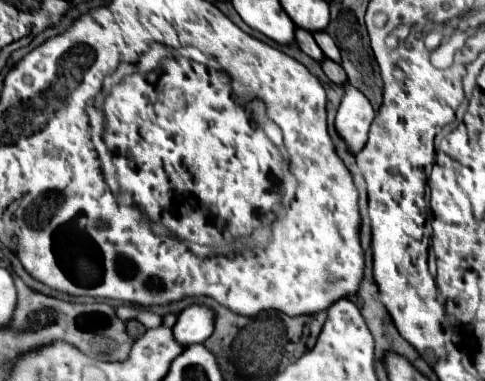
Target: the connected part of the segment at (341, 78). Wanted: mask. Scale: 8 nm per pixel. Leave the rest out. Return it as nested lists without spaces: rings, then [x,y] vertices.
[[[324,58],[320,64],[322,64],[324,74],[326,74],[332,82],[336,82],[336,84],[344,84],[344,82],[346,82],[346,72],[344,72],[344,68],[342,68],[338,62],[332,62],[332,60]]]

